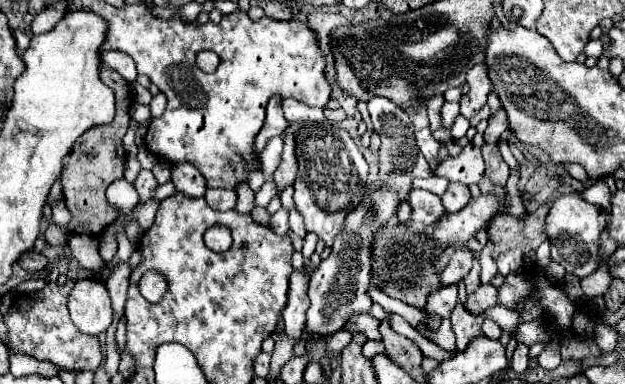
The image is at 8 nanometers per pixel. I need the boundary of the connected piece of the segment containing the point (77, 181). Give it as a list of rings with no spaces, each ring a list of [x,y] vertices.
[[[101,69],[99,77],[107,87],[113,89],[117,111],[115,111],[115,119],[111,123],[91,127],[75,141],[75,147],[73,147],[71,155],[67,157],[67,163],[63,167],[59,181],[63,185],[67,209],[71,211],[71,223],[67,229],[69,233],[101,235],[103,229],[109,227],[113,223],[113,219],[119,215],[119,211],[107,203],[105,189],[109,187],[109,183],[123,177],[125,159],[127,159],[127,153],[123,149],[123,137],[127,133],[127,127],[129,127],[129,109],[133,105],[133,91],[131,91],[131,85],[117,71]]]

